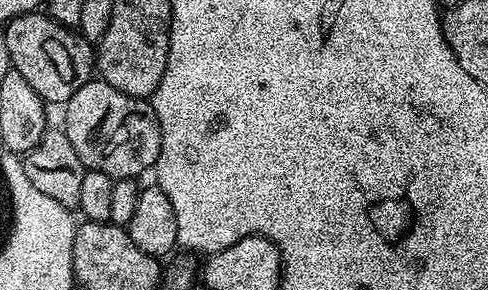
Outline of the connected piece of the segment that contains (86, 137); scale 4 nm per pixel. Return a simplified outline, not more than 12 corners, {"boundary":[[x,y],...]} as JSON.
{"boundary":[[91,81],[64,111],[68,141],[113,180],[157,164],[153,102]]}

